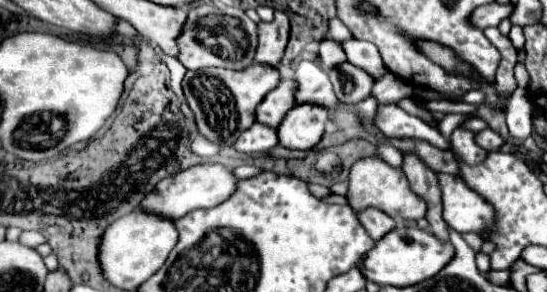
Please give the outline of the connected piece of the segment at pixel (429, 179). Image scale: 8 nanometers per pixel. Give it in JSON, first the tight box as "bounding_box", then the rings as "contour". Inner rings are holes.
{"bounding_box":[402,155,448,241],"contour":[[[408,155],[404,157],[404,167],[402,167],[410,189],[422,197],[428,205],[426,211],[426,219],[430,223],[430,231],[442,239],[448,241],[448,225],[442,219],[442,197],[440,197],[440,189],[438,189],[438,179],[436,173],[432,169],[428,169],[418,157]]]}

